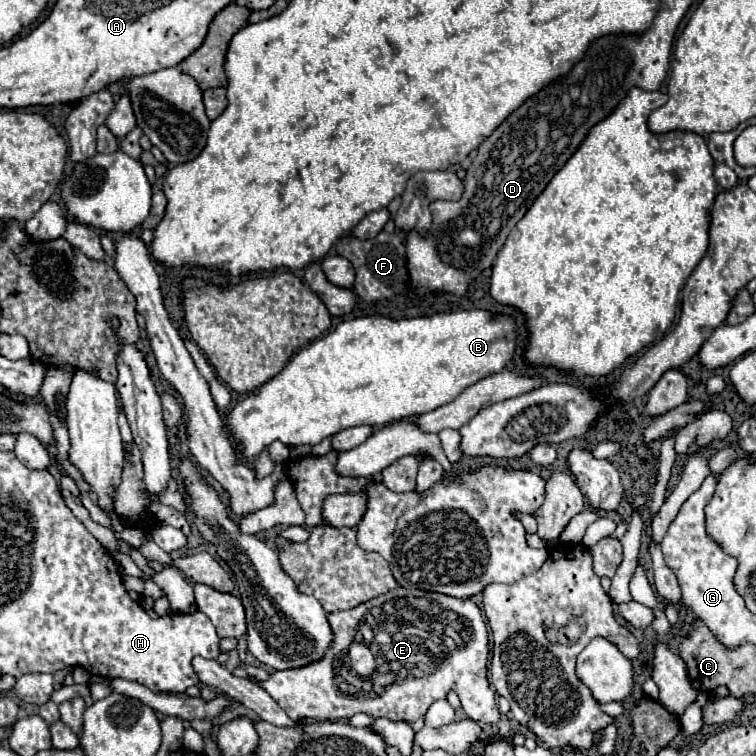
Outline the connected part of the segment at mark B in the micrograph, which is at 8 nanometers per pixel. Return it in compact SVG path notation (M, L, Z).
M462 310L410 320L390 320L382 316L346 320L324 338L310 342L294 354L278 376L228 410L224 416L224 430L234 442L234 452L242 456L244 462L254 462L274 440L280 440L286 446L316 446L324 438L352 426L386 426L396 420L430 412L452 402L464 388L480 378L502 370L516 348L514 330L510 318L492 318L492 314L484 310Z

